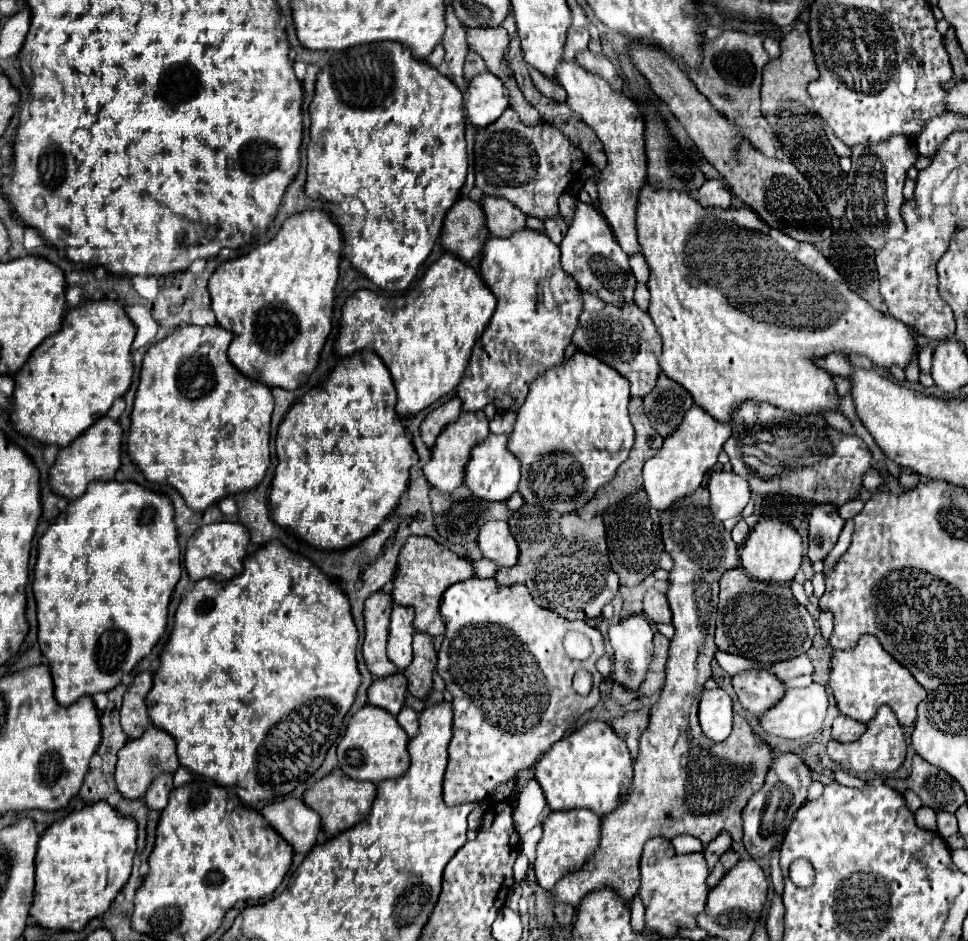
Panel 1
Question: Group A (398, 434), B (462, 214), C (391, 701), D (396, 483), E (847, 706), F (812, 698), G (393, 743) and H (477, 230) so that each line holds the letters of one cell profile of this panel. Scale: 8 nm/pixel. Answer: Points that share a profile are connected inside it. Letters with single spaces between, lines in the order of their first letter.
A D
B H
C
E
F
G

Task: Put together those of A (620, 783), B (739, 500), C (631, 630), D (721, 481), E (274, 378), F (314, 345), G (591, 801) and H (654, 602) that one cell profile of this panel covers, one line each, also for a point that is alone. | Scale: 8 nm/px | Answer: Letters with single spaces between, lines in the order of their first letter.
A G
B D
C
E F
H

